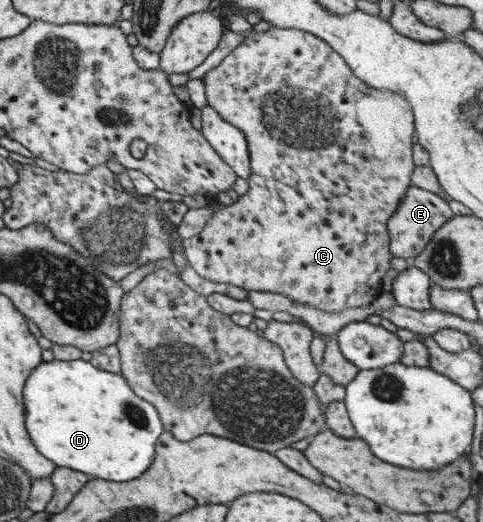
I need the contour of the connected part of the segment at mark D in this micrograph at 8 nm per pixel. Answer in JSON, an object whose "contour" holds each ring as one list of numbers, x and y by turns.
{"contour":[[80,359,42,361,32,368,24,382,24,426,34,447,40,455,52,460,56,466,70,468,91,477,124,482,140,476,154,460,154,442,163,430,155,408,147,400,138,398,123,376,119,373,104,372,89,361]]}

